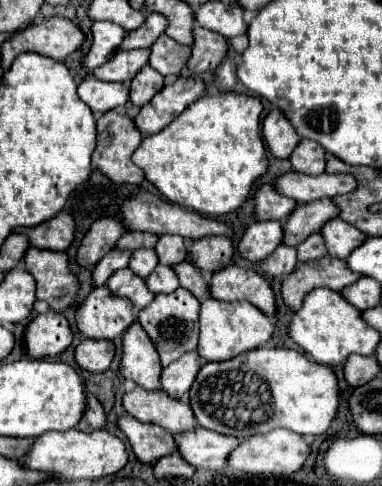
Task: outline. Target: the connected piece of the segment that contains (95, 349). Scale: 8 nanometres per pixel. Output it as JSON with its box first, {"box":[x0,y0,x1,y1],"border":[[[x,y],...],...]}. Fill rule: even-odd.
{"box":[76,340,114,372],"border":[[[82,340],[76,346],[76,364],[88,372],[104,372],[114,358],[114,344],[106,340]]]}

